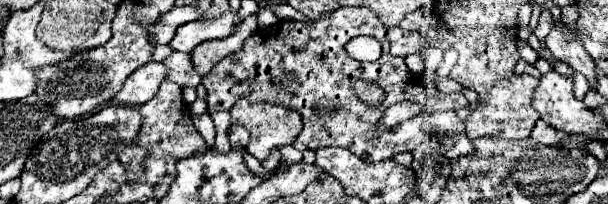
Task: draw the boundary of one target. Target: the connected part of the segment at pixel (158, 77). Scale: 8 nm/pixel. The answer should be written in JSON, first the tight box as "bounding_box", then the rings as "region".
{"bounding_box":[116,62,168,104],"region":[[[148,62],[140,70],[132,72],[124,82],[122,90],[116,94],[118,104],[144,104],[156,96],[160,84],[168,78],[168,68],[162,62]]]}

